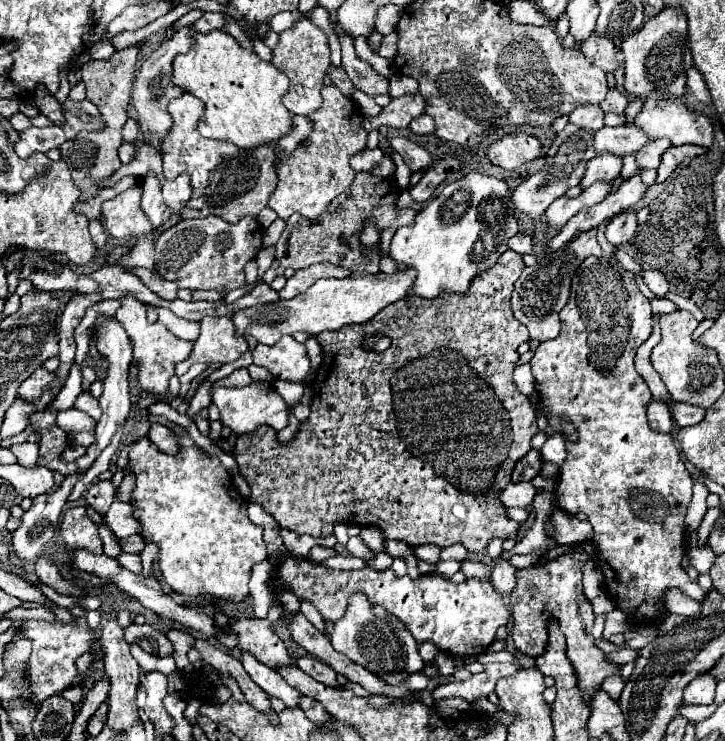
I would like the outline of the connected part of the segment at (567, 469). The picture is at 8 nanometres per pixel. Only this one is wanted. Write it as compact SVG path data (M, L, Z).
M586 257L586 261L576 269L574 277L572 277L572 285L570 285L570 299L566 303L566 307L560 311L560 321L562 321L562 329L560 329L560 335L552 341L544 341L540 343L540 347L536 349L534 357L532 357L532 375L536 379L536 389L540 393L540 399L542 403L550 409L550 417L548 417L548 423L558 431L560 431L560 417L566 415L578 429L578 443L566 443L566 449L568 449L568 459L564 461L562 469L560 469L560 483L558 483L558 489L556 489L556 503L558 507L562 507L566 513L570 515L576 515L576 513L584 513L588 523L592 525L594 529L594 535L592 535L592 543L596 545L596 561L602 565L602 561L614 571L614 573L606 573L610 575L610 583L604 583L604 591L608 591L608 595L616 601L618 609L624 611L628 615L628 623L630 627L644 627L644 625L652 625L656 623L656 619L660 619L668 609L666 609L666 601L664 601L664 595L668 589L676 587L680 589L684 595L688 595L690 599L694 601L704 601L708 591L704 591L698 583L694 583L686 569L682 567L682 555L684 555L684 535L686 535L686 529L684 529L684 515L686 515L686 509L688 509L688 503L692 499L692 477L690 477L690 471L686 469L686 465L682 463L682 457L680 457L680 451L676 447L676 441L670 433L658 433L658 431L652 431L648 421L646 421L646 407L648 407L648 401L652 399L650 395L650 389L646 385L646 381L636 373L634 369L634 355L636 355L636 349L650 337L652 333L652 307L650 307L650 301L640 293L638 285L636 285L636 279L630 271L626 271L618 259L614 257Z

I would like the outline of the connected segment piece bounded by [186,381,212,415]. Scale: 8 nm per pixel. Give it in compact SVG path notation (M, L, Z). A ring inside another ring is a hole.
M206 381L204 385L200 385L200 389L196 391L196 395L194 395L194 397L192 397L192 401L190 401L190 409L186 411L188 415L198 413L202 407L208 407L208 405L212 403L210 389L212 389L212 383L210 383L210 381Z

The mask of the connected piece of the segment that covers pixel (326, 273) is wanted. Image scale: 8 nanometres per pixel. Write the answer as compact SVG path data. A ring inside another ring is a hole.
M328 263L310 265L308 269L296 271L278 293L280 293L280 299L292 299L292 297L304 293L306 289L310 289L318 279L324 279L324 277L342 279L342 277L348 277L348 275L350 275L350 271L344 269L344 267L336 267L336 265L328 265Z

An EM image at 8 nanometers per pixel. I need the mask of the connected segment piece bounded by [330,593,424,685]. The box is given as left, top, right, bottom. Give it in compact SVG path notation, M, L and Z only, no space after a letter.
M354 593L348 599L346 613L332 625L330 641L338 653L372 671L388 685L402 685L408 675L418 673L424 667L424 661L418 653L418 643L406 625L398 617L390 615L384 607L372 605L362 593Z

